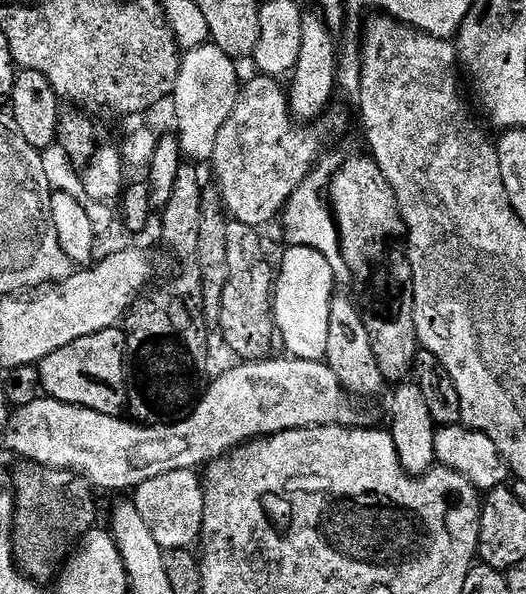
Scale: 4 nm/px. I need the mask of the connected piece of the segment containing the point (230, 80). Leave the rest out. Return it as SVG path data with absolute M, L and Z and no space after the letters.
M213 42L189 49L183 55L172 105L174 104L174 116L178 119L178 145L182 147L183 157L187 161L210 162L213 158L216 138L236 105L240 79L238 80L238 68L234 64L237 64L235 57L224 54L224 50L220 50Z

